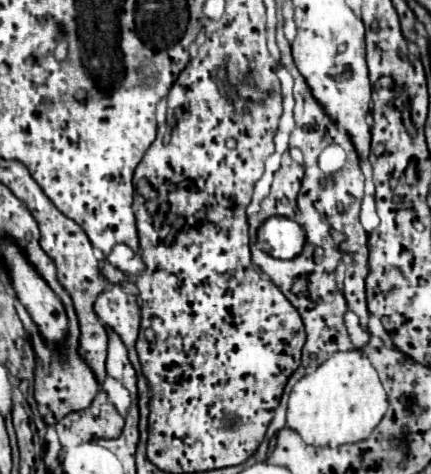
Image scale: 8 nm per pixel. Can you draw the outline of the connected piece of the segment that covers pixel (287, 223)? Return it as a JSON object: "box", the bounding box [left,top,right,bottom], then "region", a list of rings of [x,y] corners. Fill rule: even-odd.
{"box":[258,217,304,259],"region":[[[270,217],[258,229],[258,247],[276,259],[292,259],[302,251],[304,229],[288,217]]]}

